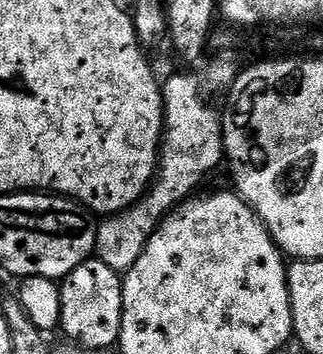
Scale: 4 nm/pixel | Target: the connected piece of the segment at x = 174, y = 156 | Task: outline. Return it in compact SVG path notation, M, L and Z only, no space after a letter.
M174 75L163 82L163 112L166 130L159 169L150 190L129 210L111 216L98 229L97 258L119 273L130 269L161 221L198 189L204 177L221 165L225 156L221 118L204 101L190 76Z

